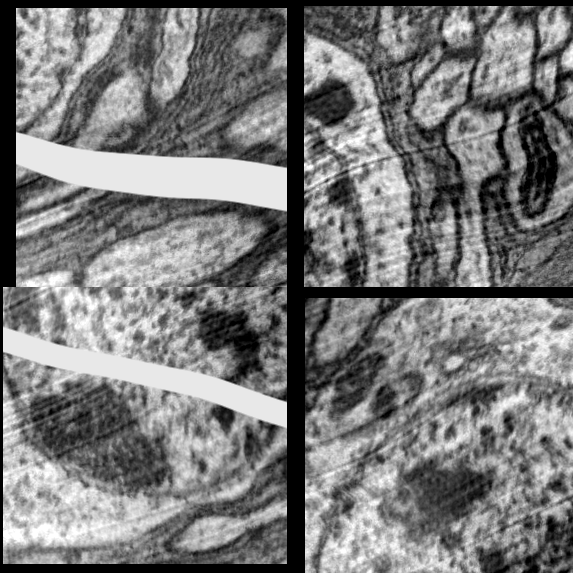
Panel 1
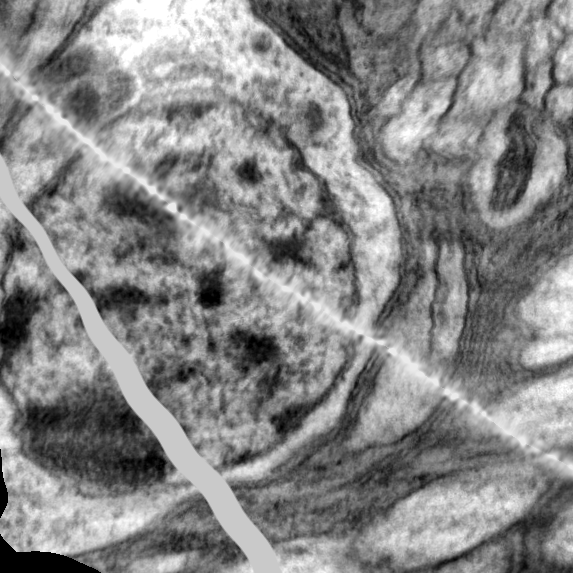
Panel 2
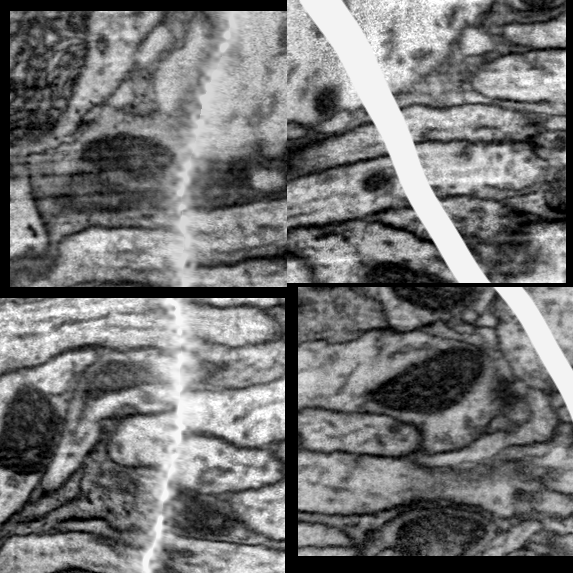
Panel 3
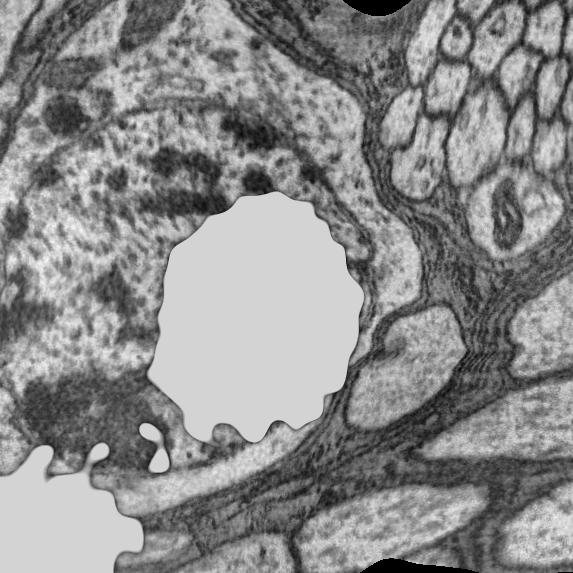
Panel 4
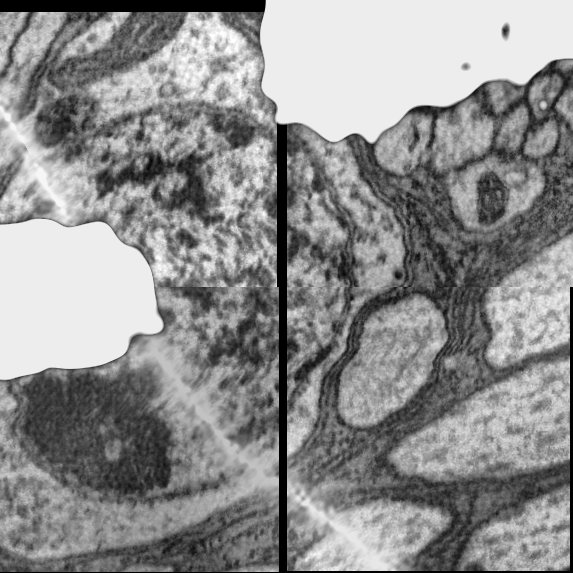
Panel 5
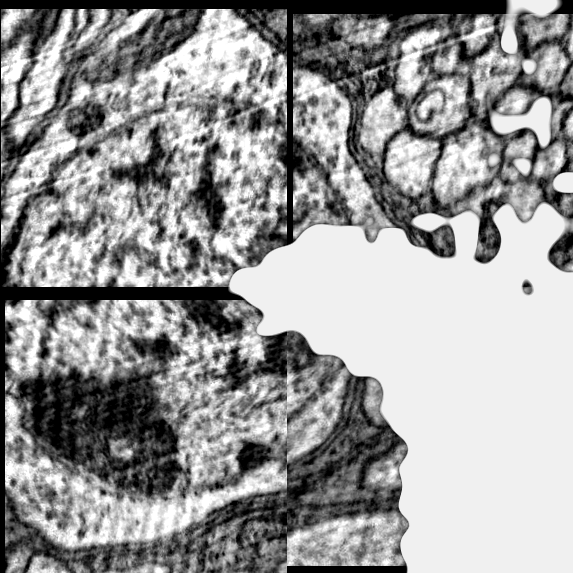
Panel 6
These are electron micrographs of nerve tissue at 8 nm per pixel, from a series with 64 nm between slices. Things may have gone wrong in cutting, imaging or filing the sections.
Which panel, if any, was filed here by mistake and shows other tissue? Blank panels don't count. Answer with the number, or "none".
3

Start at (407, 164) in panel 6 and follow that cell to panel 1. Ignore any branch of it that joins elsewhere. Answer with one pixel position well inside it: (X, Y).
(450, 87)

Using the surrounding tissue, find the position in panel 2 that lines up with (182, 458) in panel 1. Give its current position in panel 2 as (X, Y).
(208, 443)

